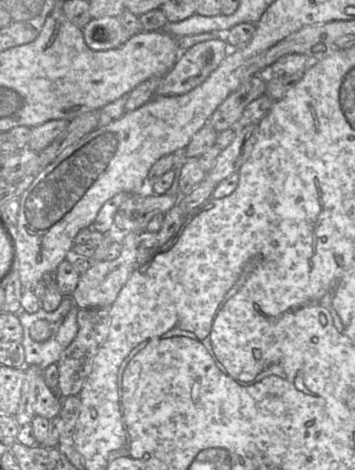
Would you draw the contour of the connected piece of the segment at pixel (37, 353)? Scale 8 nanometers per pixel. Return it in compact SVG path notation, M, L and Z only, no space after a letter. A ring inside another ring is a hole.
M73 306L60 322L54 335L44 342L37 342L30 336L30 327L35 321L40 320L38 311L34 314L20 311L17 314L23 327L21 343L24 349L26 366L34 365L45 369L51 364L58 363L62 353L77 334L78 310L78 307Z

